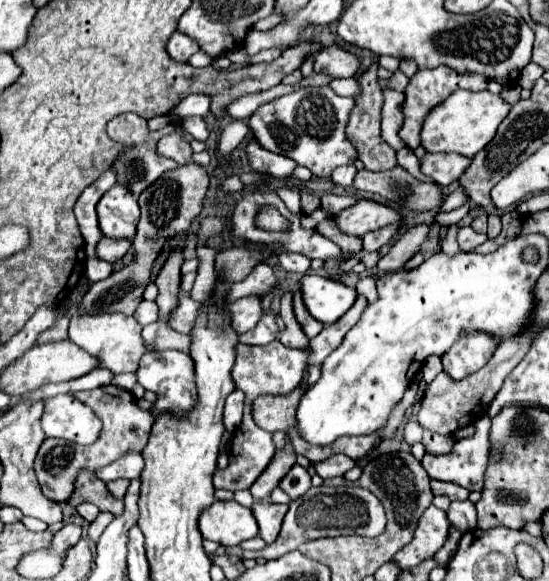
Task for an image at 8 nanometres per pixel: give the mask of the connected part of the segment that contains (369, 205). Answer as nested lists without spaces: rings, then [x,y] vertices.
[[[358,200],[354,206],[342,210],[336,214],[336,222],[340,230],[352,234],[352,236],[364,236],[370,230],[382,228],[390,222],[402,220],[402,212],[394,210],[390,206],[378,204],[374,200]]]

